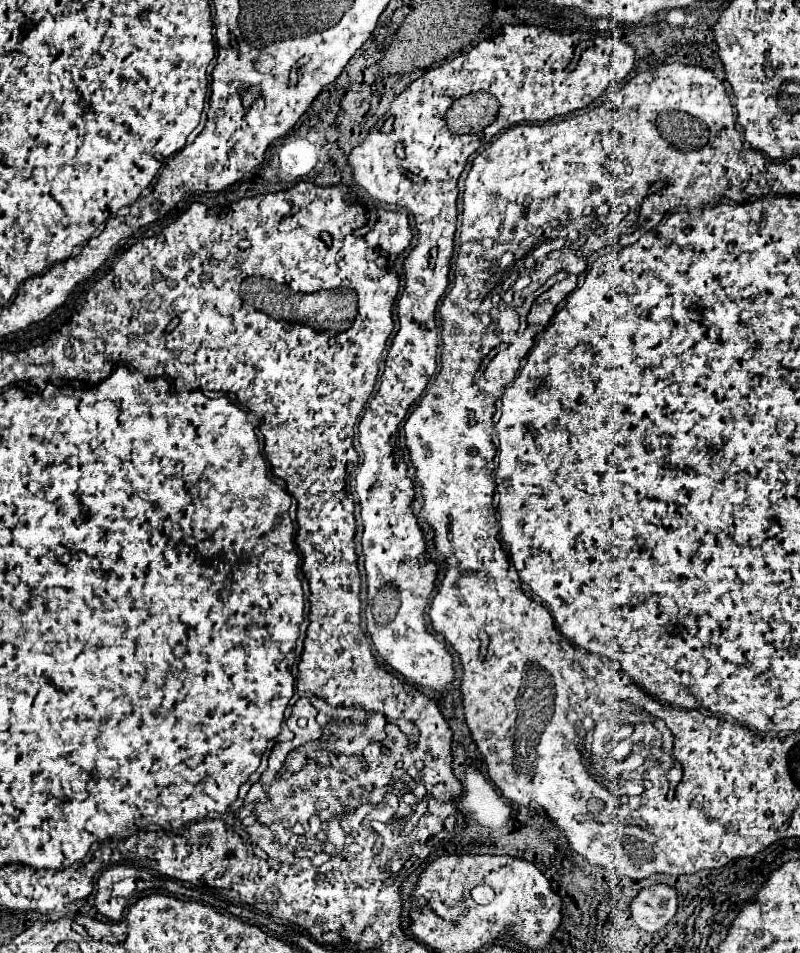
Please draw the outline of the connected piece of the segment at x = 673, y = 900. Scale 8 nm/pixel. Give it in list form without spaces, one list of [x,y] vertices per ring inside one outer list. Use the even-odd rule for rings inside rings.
[[[664,883],[640,889],[630,905],[632,919],[644,931],[660,931],[674,917],[677,909],[678,891]]]

